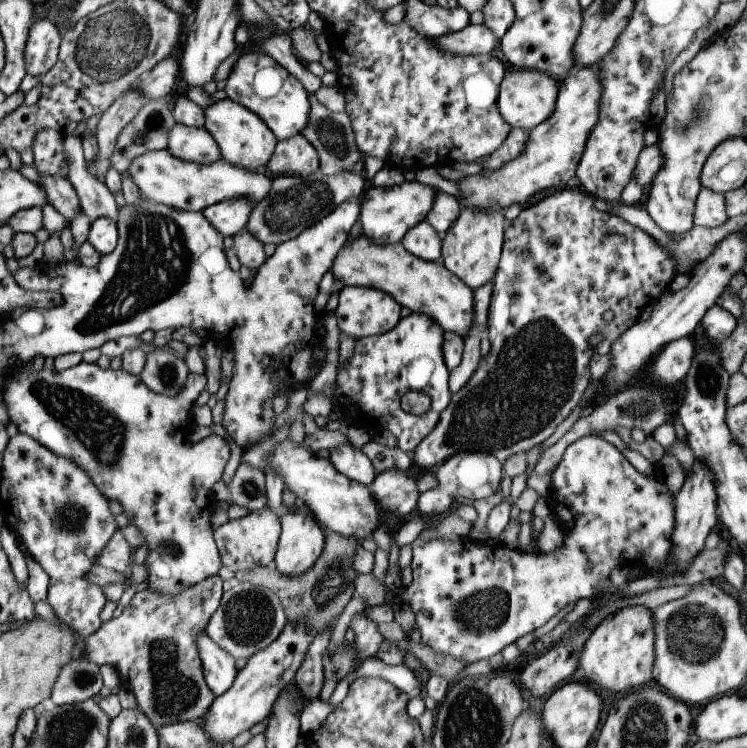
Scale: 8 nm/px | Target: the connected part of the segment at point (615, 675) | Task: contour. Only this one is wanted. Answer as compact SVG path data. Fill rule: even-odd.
M632 605L607 616L597 625L592 636L584 645L577 668L582 670L586 683L622 694L632 688L648 684L653 678L654 658L654 616L652 610L642 605Z

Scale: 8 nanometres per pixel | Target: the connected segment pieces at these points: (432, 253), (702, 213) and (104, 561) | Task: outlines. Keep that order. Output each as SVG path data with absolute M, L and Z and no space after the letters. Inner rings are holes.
M426 220L408 230L401 243L410 254L418 258L440 261L442 241L436 229Z
M702 187L695 204L694 224L716 228L726 223L728 219L724 194Z
M117 528L116 534L107 542L104 550L100 552L96 564L124 574L133 564L133 554L134 551L130 548L130 544L122 536L120 528Z

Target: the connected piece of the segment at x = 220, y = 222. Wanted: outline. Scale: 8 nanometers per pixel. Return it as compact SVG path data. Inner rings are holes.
M238 196L208 206L201 213L222 236L232 237L248 224L252 210L254 210L254 202L250 202L246 196Z

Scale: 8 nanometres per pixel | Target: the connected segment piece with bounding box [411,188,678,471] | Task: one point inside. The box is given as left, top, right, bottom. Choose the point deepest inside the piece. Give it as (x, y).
(567, 271)

